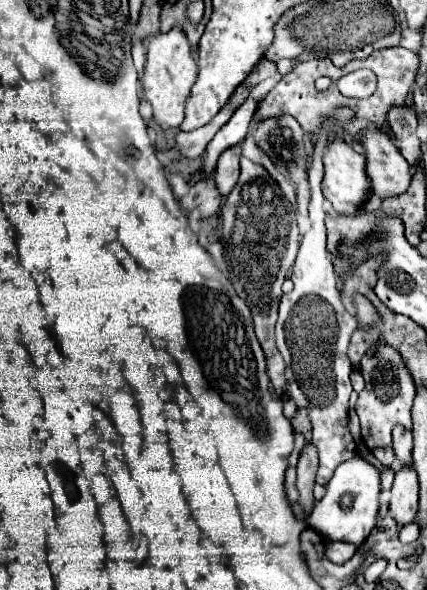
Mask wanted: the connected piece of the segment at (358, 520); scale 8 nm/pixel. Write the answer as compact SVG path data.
M364 445L358 447L358 457L342 463L330 483L326 485L326 495L316 503L312 511L312 529L322 533L330 541L344 541L360 547L376 525L378 515L378 495L380 495L380 475L374 465L370 465L362 453Z

